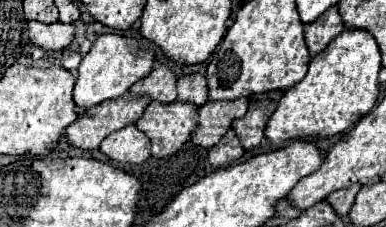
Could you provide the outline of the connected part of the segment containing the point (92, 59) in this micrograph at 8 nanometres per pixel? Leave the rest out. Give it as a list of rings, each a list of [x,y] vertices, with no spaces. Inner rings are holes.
[[[100,34],[92,44],[90,52],[82,58],[78,66],[78,78],[74,86],[74,102],[78,108],[88,110],[104,100],[114,100],[128,92],[132,84],[150,74],[154,56],[150,52],[136,52],[130,48],[130,40],[118,34]]]

